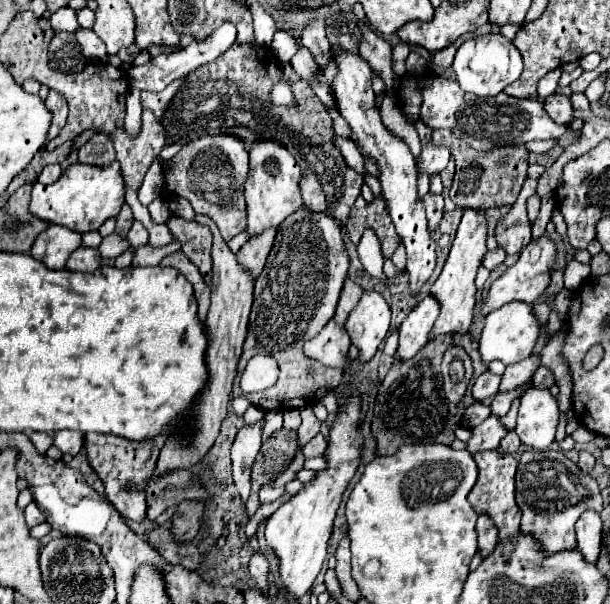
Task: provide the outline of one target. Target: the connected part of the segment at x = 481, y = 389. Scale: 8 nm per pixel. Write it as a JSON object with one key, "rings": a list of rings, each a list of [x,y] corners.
{"rings":[[[484,372],[476,378],[474,388],[472,388],[472,396],[474,400],[482,402],[488,396],[494,396],[498,392],[498,384],[500,384],[500,376],[492,374],[492,372]]]}

